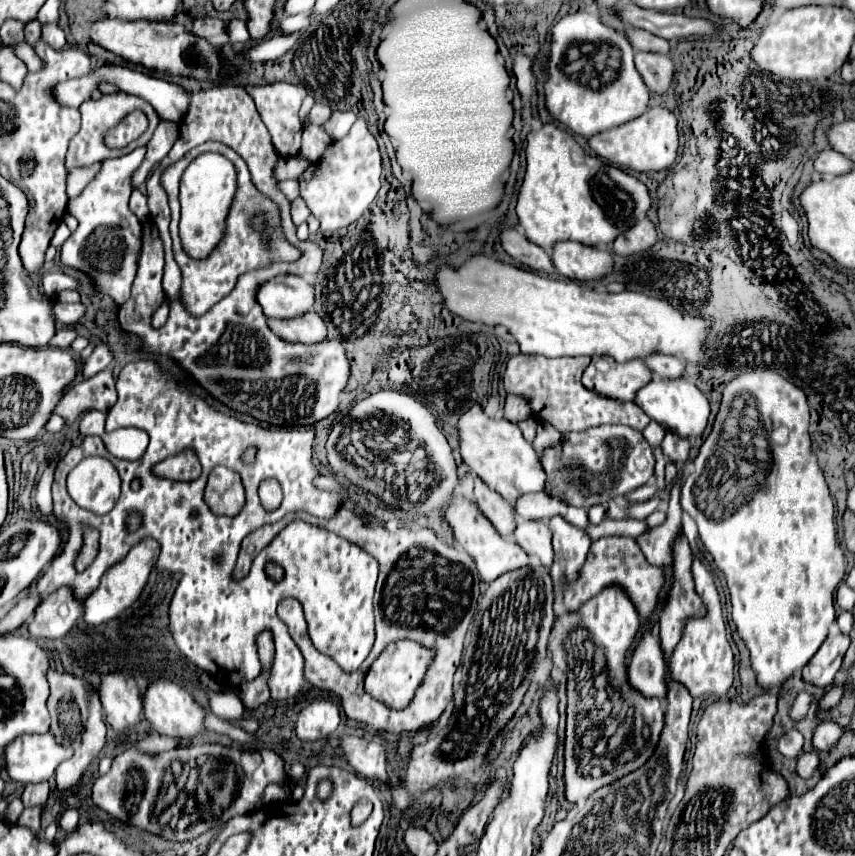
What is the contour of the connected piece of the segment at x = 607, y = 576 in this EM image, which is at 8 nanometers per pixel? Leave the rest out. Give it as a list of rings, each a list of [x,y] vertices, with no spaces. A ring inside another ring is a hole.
[[[609,536],[609,538],[599,538],[591,544],[589,548],[589,554],[587,554],[587,560],[579,572],[579,578],[565,584],[563,586],[563,600],[565,600],[565,608],[569,612],[577,610],[583,602],[587,602],[589,598],[593,598],[603,586],[607,584],[619,584],[627,594],[629,598],[633,600],[633,604],[637,606],[641,618],[649,618],[655,604],[657,604],[657,598],[659,598],[659,592],[663,588],[663,572],[661,568],[657,566],[651,566],[643,552],[639,550],[637,542],[633,538],[623,538],[623,536]]]

